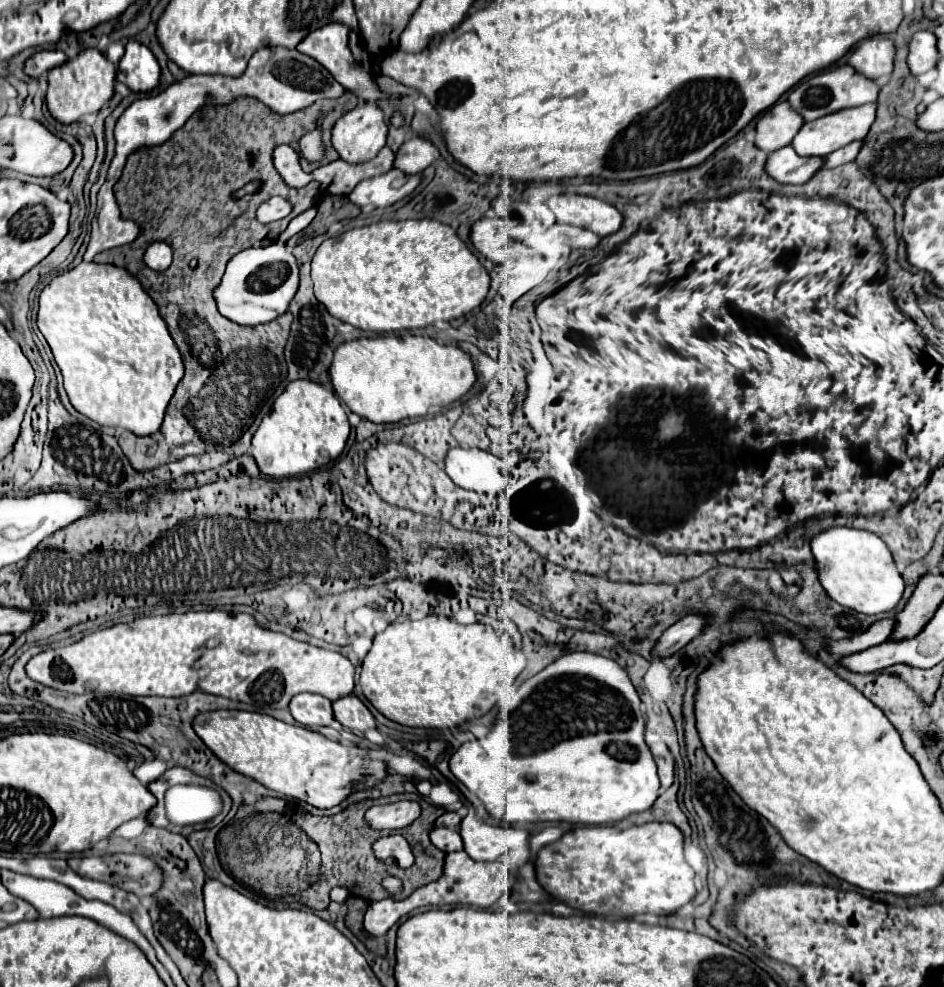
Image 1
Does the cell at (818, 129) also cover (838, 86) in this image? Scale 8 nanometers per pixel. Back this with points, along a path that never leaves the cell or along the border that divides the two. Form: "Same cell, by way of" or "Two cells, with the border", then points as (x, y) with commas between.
Two cells, with the border (806, 121), (817, 120), (817, 118), (822, 118), (827, 116), (827, 114), (834, 114), (839, 110), (876, 102)

